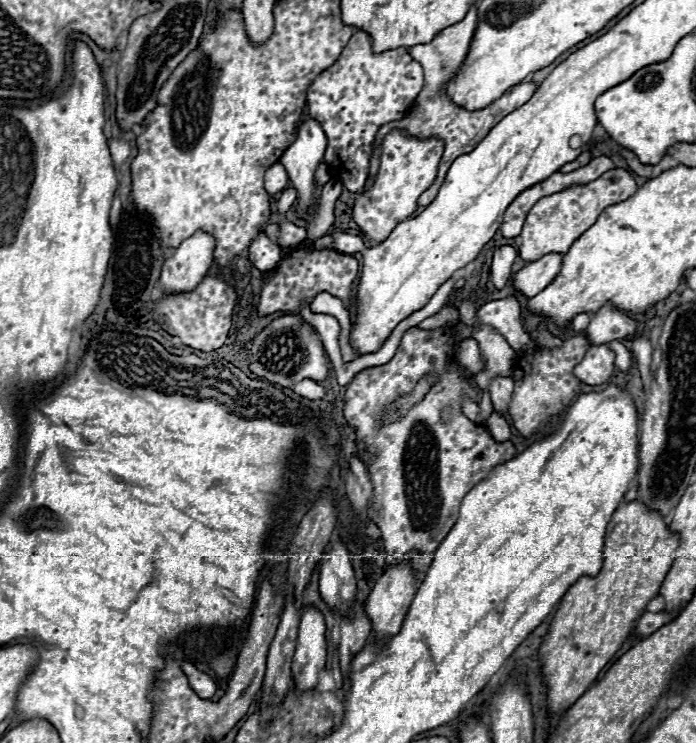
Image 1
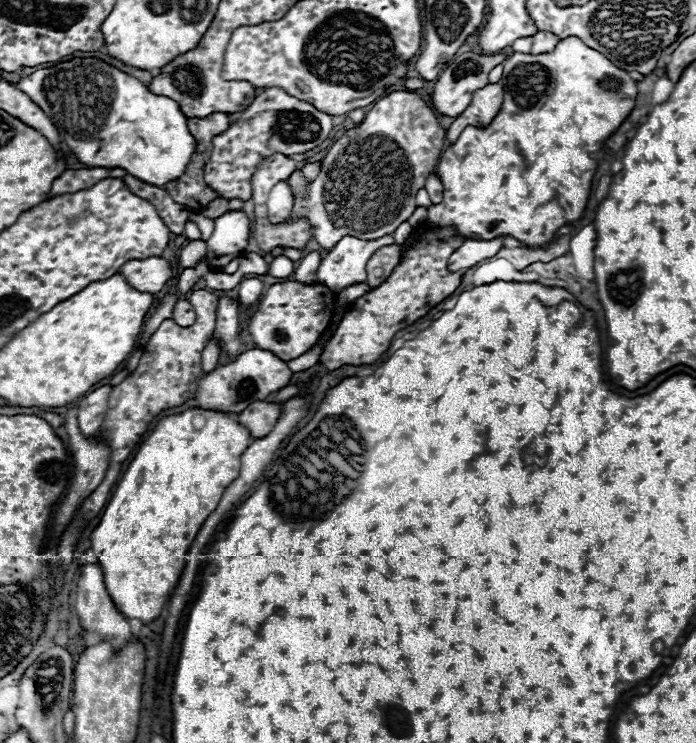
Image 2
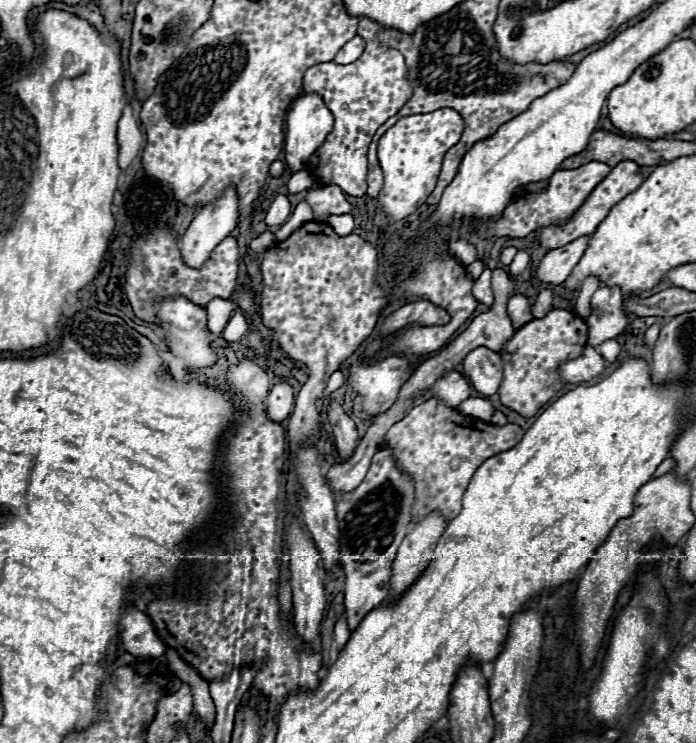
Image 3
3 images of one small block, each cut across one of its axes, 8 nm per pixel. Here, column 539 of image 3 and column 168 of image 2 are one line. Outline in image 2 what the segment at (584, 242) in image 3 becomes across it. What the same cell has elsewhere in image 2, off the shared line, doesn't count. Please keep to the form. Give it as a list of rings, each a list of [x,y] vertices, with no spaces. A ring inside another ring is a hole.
[[[152,256],[146,260],[130,260],[118,268],[128,276],[128,284],[132,288],[140,288],[140,292],[160,292],[162,286],[172,278],[172,268],[166,260]]]

